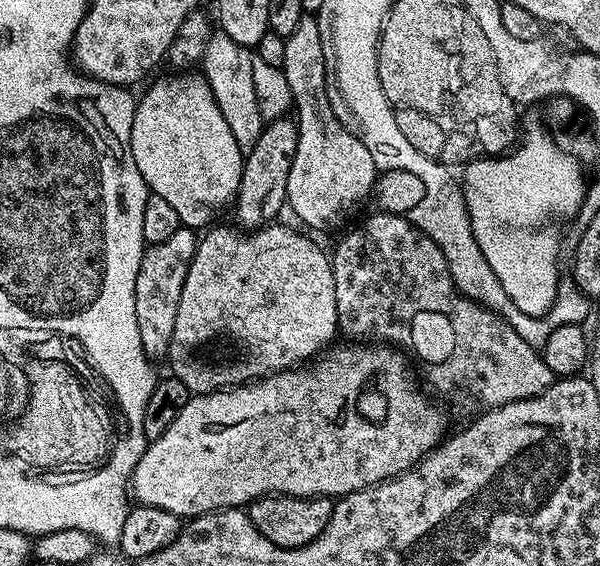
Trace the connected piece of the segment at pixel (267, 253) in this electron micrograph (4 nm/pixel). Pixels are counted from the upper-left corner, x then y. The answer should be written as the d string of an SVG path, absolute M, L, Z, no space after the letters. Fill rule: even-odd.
M216 224L199 237L193 263L189 263L189 275L185 275L185 287L181 287L173 339L169 341L165 358L166 364L171 364L170 372L193 395L215 393L218 389L230 389L273 373L294 370L318 358L336 340L337 291L333 287L328 250L310 241L306 232L298 233L279 224L250 231Z

